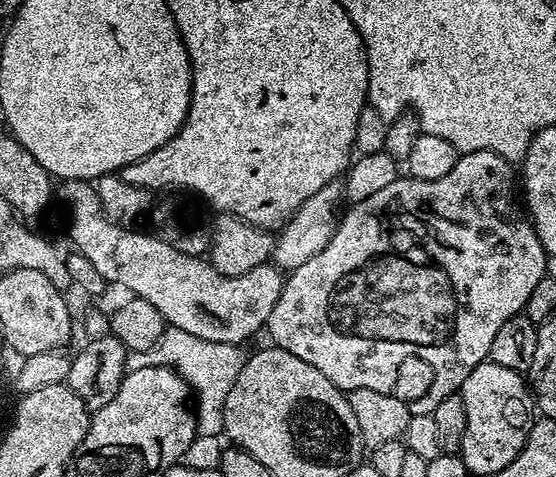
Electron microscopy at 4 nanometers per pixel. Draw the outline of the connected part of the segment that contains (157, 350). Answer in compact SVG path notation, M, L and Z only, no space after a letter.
M177 327L165 328L161 339L146 351L129 351L127 372L150 367L172 367L188 383L194 398L197 434L221 436L225 425L225 401L247 359L239 344L205 341Z

